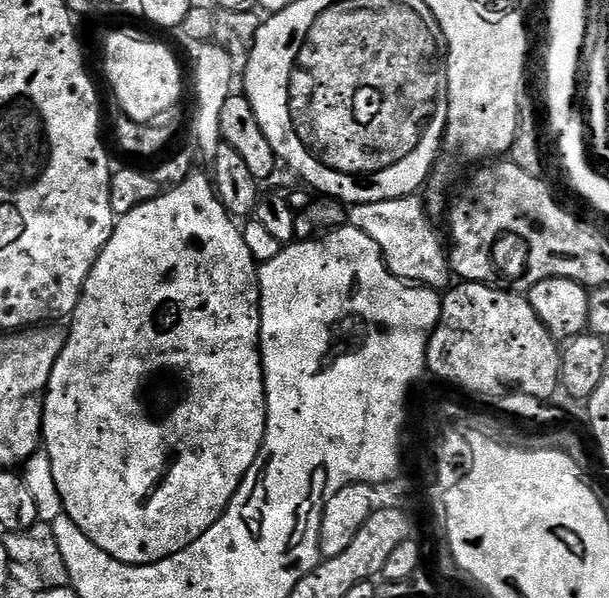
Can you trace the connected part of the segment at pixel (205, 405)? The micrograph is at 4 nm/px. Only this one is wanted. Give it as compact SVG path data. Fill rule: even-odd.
M194 173L188 182L181 182L178 186L166 189L164 192L152 198L147 204L139 204L131 212L120 215L116 219L111 236L107 244L99 252L99 256L94 260L91 272L87 276L85 286L81 289L81 299L76 308L73 309L71 321L67 326L67 337L63 352L58 356L55 368L51 372L51 380L48 388L45 389L45 415L41 421L41 436L43 439L43 450L49 455L51 469L54 473L55 488L58 489L59 496L62 497L62 508L64 517L70 518L77 525L77 530L89 542L94 542L105 558L114 558L123 564L132 566L149 566L153 562L163 560L172 554L178 554L183 548L187 548L211 524L215 524L223 516L223 512L231 504L239 484L247 476L247 472L255 464L257 453L261 451L261 445L265 439L265 425L267 424L267 400L265 399L265 373L261 367L261 293L257 283L257 271L259 264L251 256L251 251L247 249L247 240L243 240L241 226L235 221L232 214L225 210L224 204L217 196L217 191L211 183L208 173Z

